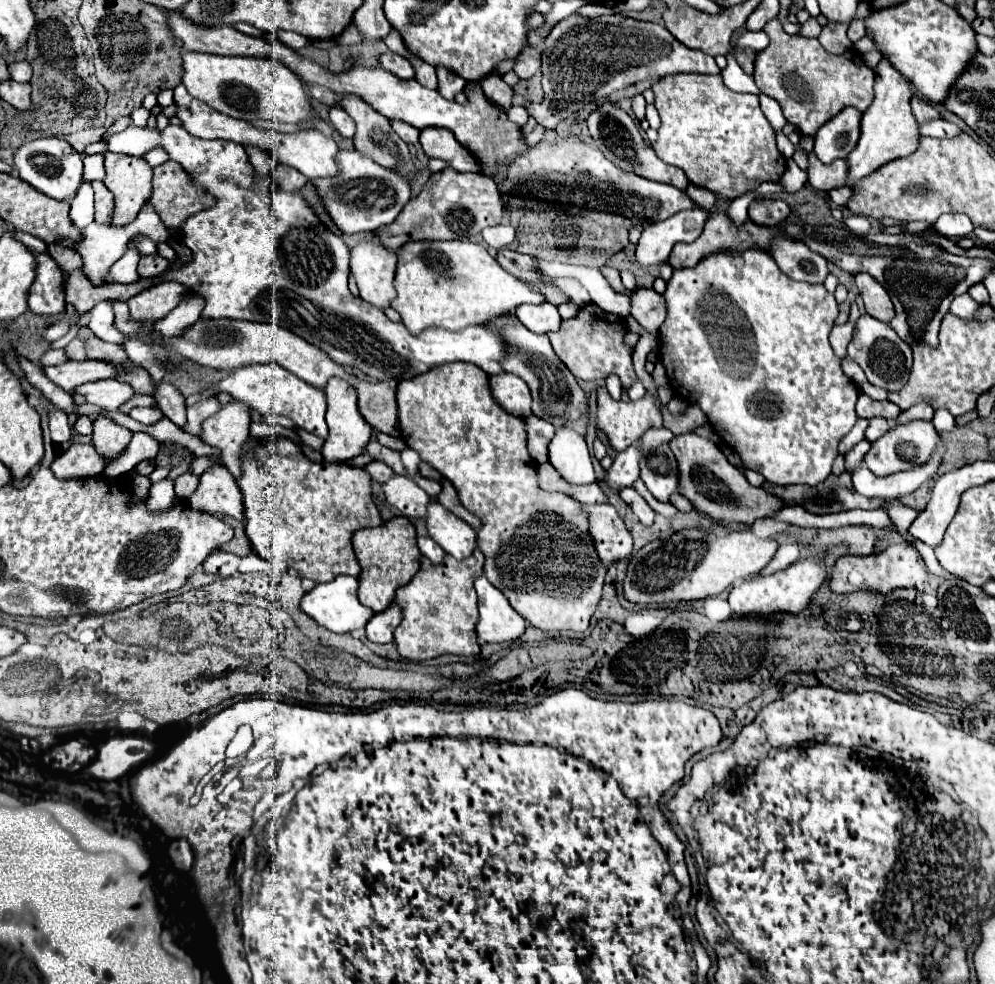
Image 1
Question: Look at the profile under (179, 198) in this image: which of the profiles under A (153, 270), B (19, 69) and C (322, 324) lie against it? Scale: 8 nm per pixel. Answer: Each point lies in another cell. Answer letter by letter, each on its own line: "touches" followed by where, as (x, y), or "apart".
A: apart
B: apart
C: touches (198, 186)

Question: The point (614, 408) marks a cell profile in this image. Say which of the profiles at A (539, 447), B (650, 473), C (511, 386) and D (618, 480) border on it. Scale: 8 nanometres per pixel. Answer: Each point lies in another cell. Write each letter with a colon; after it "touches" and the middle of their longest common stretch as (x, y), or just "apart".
A: apart
B: touches (646, 430)
C: apart
D: touches (625, 448)

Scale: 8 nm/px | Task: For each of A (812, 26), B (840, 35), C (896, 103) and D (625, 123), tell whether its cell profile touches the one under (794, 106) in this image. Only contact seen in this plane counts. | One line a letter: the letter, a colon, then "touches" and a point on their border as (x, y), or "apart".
A: touches (806, 37)
B: touches (831, 52)
C: touches (873, 91)
D: apart

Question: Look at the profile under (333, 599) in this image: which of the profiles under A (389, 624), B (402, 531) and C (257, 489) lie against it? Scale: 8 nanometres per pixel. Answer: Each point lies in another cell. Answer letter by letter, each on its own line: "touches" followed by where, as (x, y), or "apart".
A: touches (369, 620)
B: touches (361, 601)
C: touches (336, 577)

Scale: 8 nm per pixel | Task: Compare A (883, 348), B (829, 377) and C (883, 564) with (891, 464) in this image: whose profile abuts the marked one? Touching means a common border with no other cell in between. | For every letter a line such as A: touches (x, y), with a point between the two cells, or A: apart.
A: apart
B: apart
C: apart

